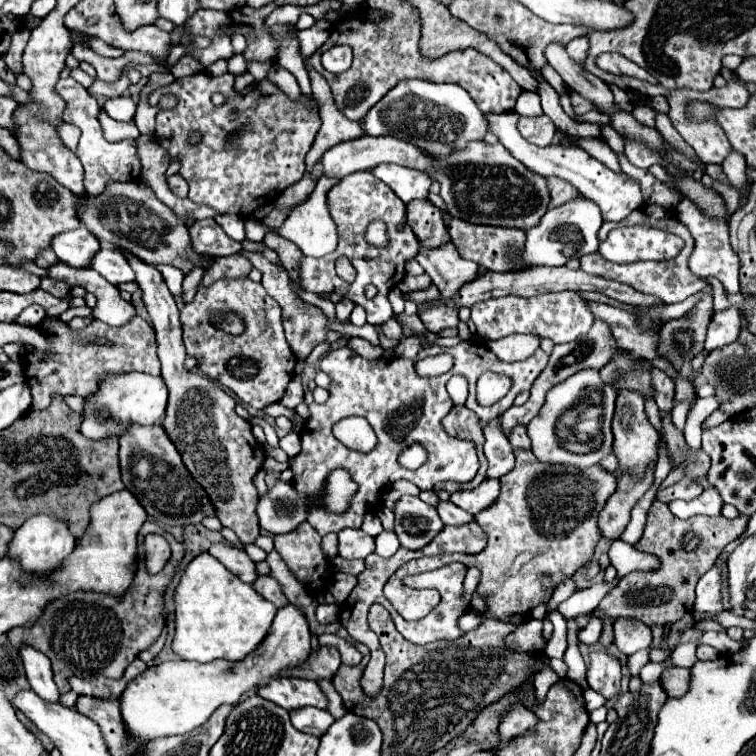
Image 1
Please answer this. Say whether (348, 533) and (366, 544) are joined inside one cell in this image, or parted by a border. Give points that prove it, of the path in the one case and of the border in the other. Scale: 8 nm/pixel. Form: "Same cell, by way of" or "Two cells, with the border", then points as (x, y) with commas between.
Same cell, by way of (357, 542)

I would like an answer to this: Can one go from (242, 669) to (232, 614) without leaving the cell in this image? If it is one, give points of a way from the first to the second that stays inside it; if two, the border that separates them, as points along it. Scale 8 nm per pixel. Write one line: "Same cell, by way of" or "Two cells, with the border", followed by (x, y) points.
Two cells, with the border (185, 659), (209, 663), (218, 659), (237, 661), (246, 658), (248, 653), (254, 652), (255, 648), (258, 648), (259, 644), (265, 639), (278, 611)

